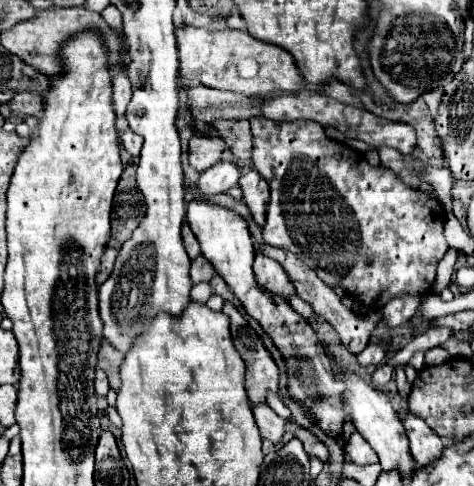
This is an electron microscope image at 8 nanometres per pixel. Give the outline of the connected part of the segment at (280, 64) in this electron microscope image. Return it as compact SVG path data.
M184 26L176 30L176 46L180 58L180 76L188 80L188 84L204 84L210 88L258 98L264 98L272 90L296 92L304 86L294 58L284 48L254 40L244 30L208 30Z

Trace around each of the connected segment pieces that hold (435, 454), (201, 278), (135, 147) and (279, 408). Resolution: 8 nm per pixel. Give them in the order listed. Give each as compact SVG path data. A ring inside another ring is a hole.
M408 416L404 420L404 428L410 440L410 452L418 468L428 466L442 456L444 450L442 438L438 438L438 434L434 434L434 430L426 422L422 422L422 418L418 420L414 416Z
M196 256L192 260L192 268L190 268L190 276L192 282L208 282L214 276L214 268L210 268L210 262L204 256Z
M130 128L124 130L120 134L120 140L122 140L122 146L128 150L130 156L140 156L140 150L142 150L142 136L138 136L136 132L132 132Z
M268 392L266 395L267 404L278 414L281 418L286 421L291 419L291 411L285 404L278 394Z

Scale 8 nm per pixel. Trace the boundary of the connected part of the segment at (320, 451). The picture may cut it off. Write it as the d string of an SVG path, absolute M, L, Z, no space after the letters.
M296 428L294 438L298 438L298 440L302 442L302 446L304 446L304 450L306 450L308 456L318 458L320 462L326 462L326 460L328 460L328 450L326 450L326 446L324 446L322 442L318 442L318 438L316 438L314 434L310 434L308 430Z

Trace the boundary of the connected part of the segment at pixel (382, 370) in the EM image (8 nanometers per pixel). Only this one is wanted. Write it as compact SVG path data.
M382 364L374 370L372 374L372 386L374 388L382 388L384 384L388 384L392 380L392 374L394 374L394 368L390 364Z

